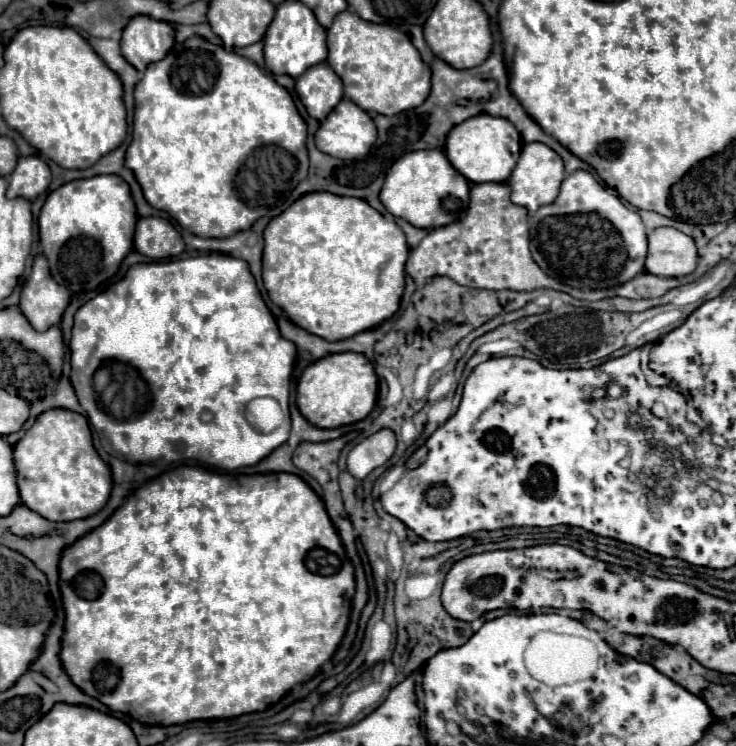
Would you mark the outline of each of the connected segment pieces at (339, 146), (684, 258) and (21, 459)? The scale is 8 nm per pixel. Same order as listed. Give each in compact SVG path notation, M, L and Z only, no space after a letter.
M341 100L337 104L337 108L333 108L333 112L329 112L329 116L321 122L319 130L315 132L315 146L333 156L333 158L339 158L339 160L357 160L357 158L363 158L373 142L377 140L377 130L375 130L375 124L371 120L371 116L357 108L357 104L353 104L351 100Z
M655 228L649 232L649 252L645 270L655 276L687 276L697 266L693 238L675 228Z
M53 408L37 416L25 436L13 446L21 502L51 522L71 522L99 512L111 492L111 470L93 448L87 418Z

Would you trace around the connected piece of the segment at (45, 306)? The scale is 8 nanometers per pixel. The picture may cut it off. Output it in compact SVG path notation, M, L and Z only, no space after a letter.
M37 256L33 262L33 272L23 284L19 308L37 330L57 326L69 304L71 292L57 284L49 274L49 264L45 256Z

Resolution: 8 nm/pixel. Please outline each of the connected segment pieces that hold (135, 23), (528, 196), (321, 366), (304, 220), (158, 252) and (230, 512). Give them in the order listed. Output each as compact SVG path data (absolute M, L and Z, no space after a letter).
M135 16L123 28L121 54L123 58L143 72L151 62L165 58L175 42L175 30L167 22L149 16Z
M541 142L525 144L521 148L521 156L517 160L517 166L507 180L507 184L511 186L511 202L535 212L537 208L551 204L557 198L557 192L559 192L563 178L565 178L563 160L559 158L557 152L553 152L549 146L545 146Z
M357 352L329 354L311 366L299 378L297 406L301 414L317 428L337 428L363 420L377 402L377 374L373 364Z
M309 192L267 224L263 240L263 284L269 298L303 330L325 340L345 340L379 326L397 312L405 290L405 260L409 256L409 246L403 230L365 200L331 192Z
M139 218L133 238L135 250L149 256L151 260L163 260L179 256L185 248L181 234L175 226L163 218Z
M179 466L175 470L168 471L159 477L140 486L127 496L127 500L113 512L111 518L107 518L101 526L97 526L95 530L91 530L89 534L81 536L77 542L73 542L71 546L67 546L61 552L61 560L59 560L59 588L61 588L61 598L63 598L63 608L65 608L65 634L63 634L63 648L61 648L61 664L63 670L67 672L67 676L73 680L73 684L77 688L81 688L85 694L97 698L99 702L103 702L105 706L109 706L115 712L123 712L133 716L135 720L139 720L141 724L157 724L157 726L171 726L171 724L185 724L185 722L193 722L193 720L209 720L209 718L233 718L233 716L241 716L241 714L249 714L249 712L261 712L267 706L275 704L287 690L291 690L295 684L307 682L313 674L320 671L325 662L332 659L334 653L339 647L343 634L347 629L349 622L349 610L351 610L351 598L355 594L355 580L353 580L353 566L343 550L343 544L325 512L325 506L321 504L321 498L295 474L237 474L237 472L209 472L202 467L195 466Z

